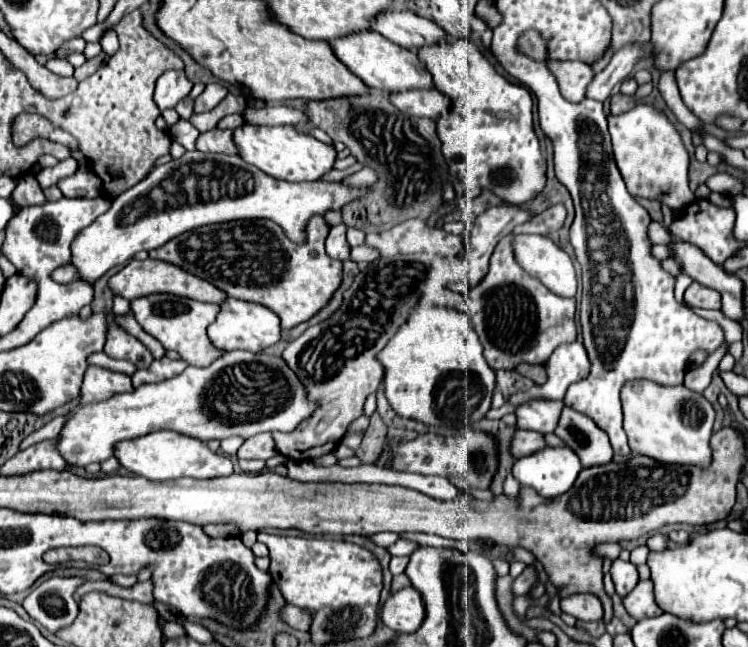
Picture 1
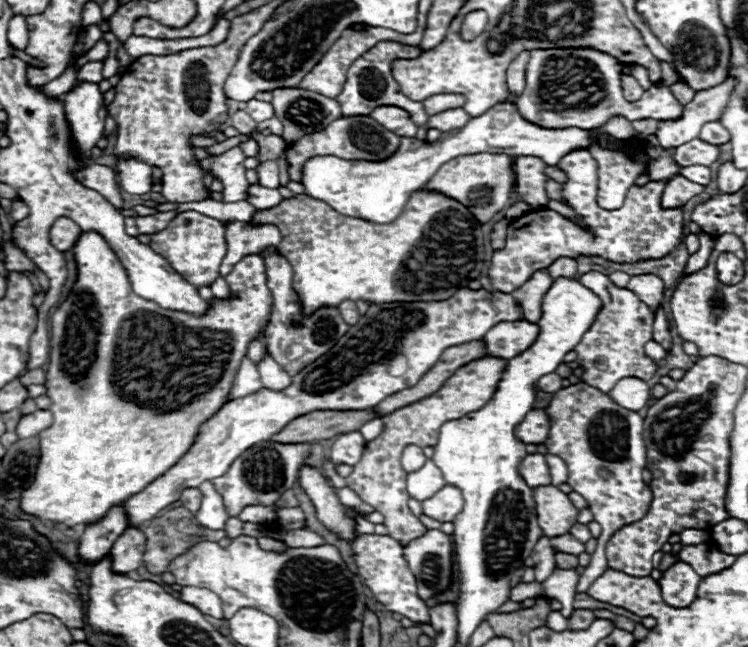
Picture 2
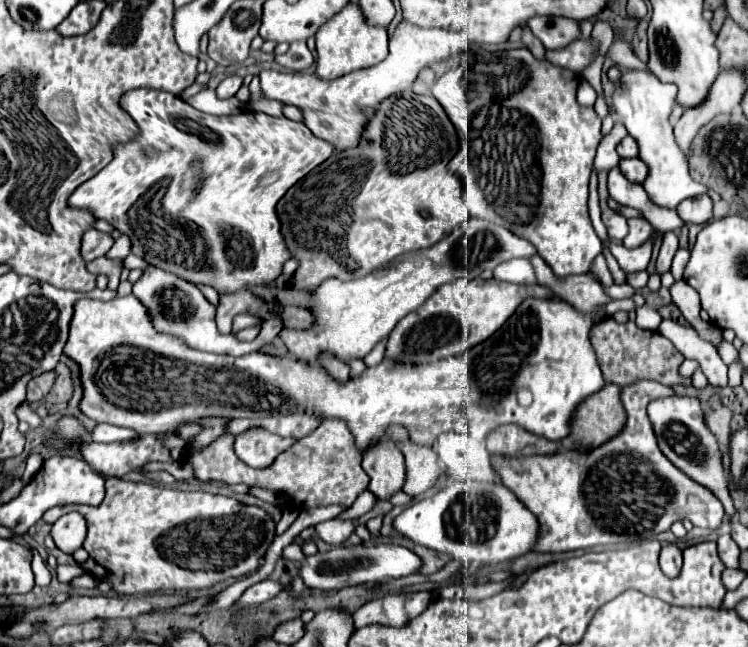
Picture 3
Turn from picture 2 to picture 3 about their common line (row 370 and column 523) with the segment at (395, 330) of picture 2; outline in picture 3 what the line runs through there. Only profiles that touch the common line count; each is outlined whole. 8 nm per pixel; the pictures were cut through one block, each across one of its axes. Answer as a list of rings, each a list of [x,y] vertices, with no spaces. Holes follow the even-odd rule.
[[[132,294],[124,298],[116,296],[110,302],[80,298],[74,306],[72,318],[74,322],[70,320],[70,338],[66,342],[64,354],[80,368],[80,412],[94,422],[108,422],[114,426],[130,428],[138,434],[166,432],[178,424],[204,416],[264,418],[310,410],[322,418],[344,418],[360,450],[380,438],[388,438],[386,426],[390,424],[406,426],[410,440],[422,446],[432,446],[436,436],[442,432],[466,432],[466,426],[470,436],[484,440],[490,430],[502,424],[520,424],[532,434],[560,442],[570,434],[570,418],[576,406],[604,386],[596,354],[590,346],[594,314],[584,314],[566,300],[556,298],[526,298],[498,332],[460,356],[422,366],[404,366],[386,360],[374,368],[366,368],[360,378],[348,380],[344,386],[330,378],[328,372],[320,366],[308,366],[290,356],[276,358],[254,352],[242,358],[232,358],[192,350],[170,334],[158,334],[148,318],[148,310]],[[118,346],[130,346],[144,352],[112,352]],[[520,390],[528,390],[532,394],[530,406],[522,406],[518,402]]]

